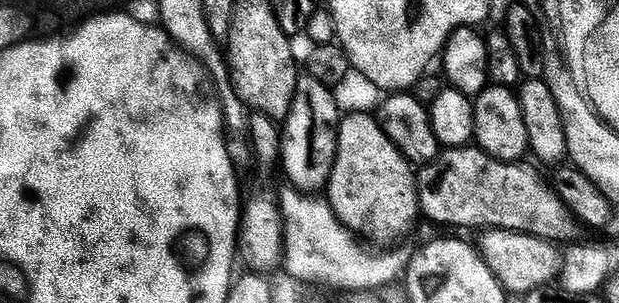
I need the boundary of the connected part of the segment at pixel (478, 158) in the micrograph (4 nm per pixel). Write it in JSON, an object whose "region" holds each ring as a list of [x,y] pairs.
{"region":[[[450,148],[437,160],[417,171],[418,202],[423,215],[446,226],[478,226],[492,230],[514,230],[517,234],[531,234],[555,244],[570,244],[580,231],[580,223],[566,207],[561,194],[550,186],[530,166],[521,161],[501,162],[477,148]]]}

